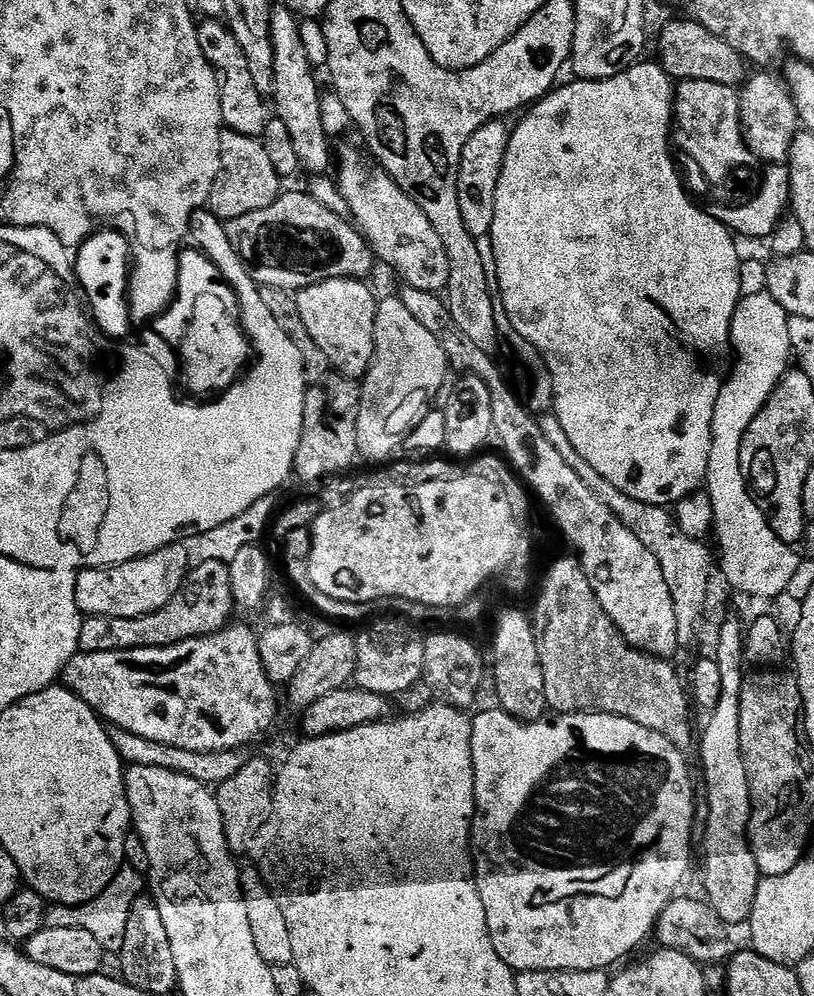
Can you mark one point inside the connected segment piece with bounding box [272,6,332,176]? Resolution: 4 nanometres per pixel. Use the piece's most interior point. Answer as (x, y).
(297, 96)

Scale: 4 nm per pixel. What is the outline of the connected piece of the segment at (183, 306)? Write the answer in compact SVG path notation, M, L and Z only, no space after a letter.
M211 260L208 263L208 272L181 272L178 276L178 287L174 289L174 295L172 298L172 305L170 310L164 310L162 316L158 318L150 319L150 328L152 328L152 338L150 338L152 344L158 344L162 346L167 352L170 353L172 360L171 377L176 380L176 384L171 386L173 397L178 396L178 400L186 400L186 398L200 398L200 400L216 400L219 404L229 401L230 394L236 391L236 388L240 388L240 382L246 382L246 376L252 373L252 365L254 363L254 352L250 347L250 339L248 333L245 332L243 325L241 324L241 311L239 298L236 296L235 290L225 280L216 280L216 276L220 273L218 266Z

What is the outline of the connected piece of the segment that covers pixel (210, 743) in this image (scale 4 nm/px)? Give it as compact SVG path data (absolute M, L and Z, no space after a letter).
M233 622L220 632L215 632L202 638L187 640L174 646L162 646L161 648L143 648L142 650L122 650L121 652L103 652L94 654L93 652L79 651L76 657L64 667L62 677L63 687L69 688L75 696L80 696L96 712L101 720L109 725L124 730L130 730L132 734L138 734L140 738L146 738L150 742L158 742L166 746L174 746L184 750L194 750L195 752L235 752L247 749L247 744L255 742L259 736L264 736L276 724L276 715L280 712L280 704L276 701L277 685L272 683L264 663L260 657L260 641L257 633L251 632L244 624Z

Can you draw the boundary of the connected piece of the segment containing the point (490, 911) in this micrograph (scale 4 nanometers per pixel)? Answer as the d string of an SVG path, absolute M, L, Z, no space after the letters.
M493 706L489 712L480 712L472 720L472 761L476 771L476 819L472 830L472 839L475 847L485 852L488 856L493 856L496 861L493 864L477 863L474 868L476 885L482 894L482 906L486 906L486 922L490 926L490 934L494 942L494 950L512 968L512 971L519 974L521 972L536 971L598 971L600 969L611 969L611 964L616 964L627 952L632 952L644 939L653 935L658 918L662 910L681 891L680 883L688 876L688 867L692 864L692 823L696 820L696 792L692 789L692 772L688 769L688 760L683 756L681 745L675 744L670 738L650 730L646 726L638 726L630 718L622 718L614 714L605 712L562 712L549 718L539 720L520 720L517 716L511 716L499 706Z

